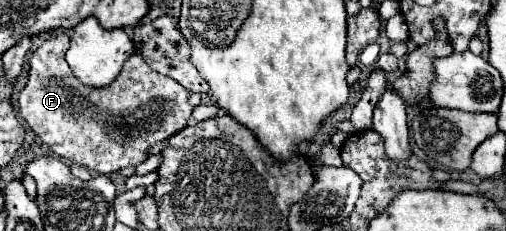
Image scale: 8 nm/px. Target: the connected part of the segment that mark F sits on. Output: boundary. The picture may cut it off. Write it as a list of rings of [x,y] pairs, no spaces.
[[[53,33],[51,39],[47,39],[33,55],[31,55],[31,71],[29,81],[19,95],[19,107],[21,115],[27,121],[27,125],[33,129],[35,135],[39,135],[53,153],[59,157],[65,157],[69,161],[75,161],[91,171],[97,173],[113,173],[127,165],[139,165],[143,163],[151,147],[163,139],[169,139],[177,131],[183,131],[187,127],[187,121],[193,113],[193,107],[189,105],[187,97],[189,91],[181,87],[175,79],[169,79],[167,75],[161,75],[153,71],[145,59],[139,53],[133,53],[125,67],[121,69],[121,75],[105,89],[93,91],[93,87],[85,87],[83,83],[77,83],[77,77],[73,75],[71,67],[67,65],[65,54],[70,46],[70,39],[65,33]]]

